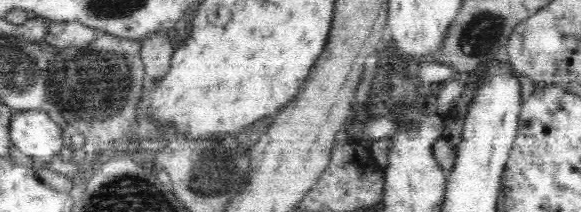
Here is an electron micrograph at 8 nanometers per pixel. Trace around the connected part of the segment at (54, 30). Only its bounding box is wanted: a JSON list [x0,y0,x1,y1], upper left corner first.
[43,22,98,48]

